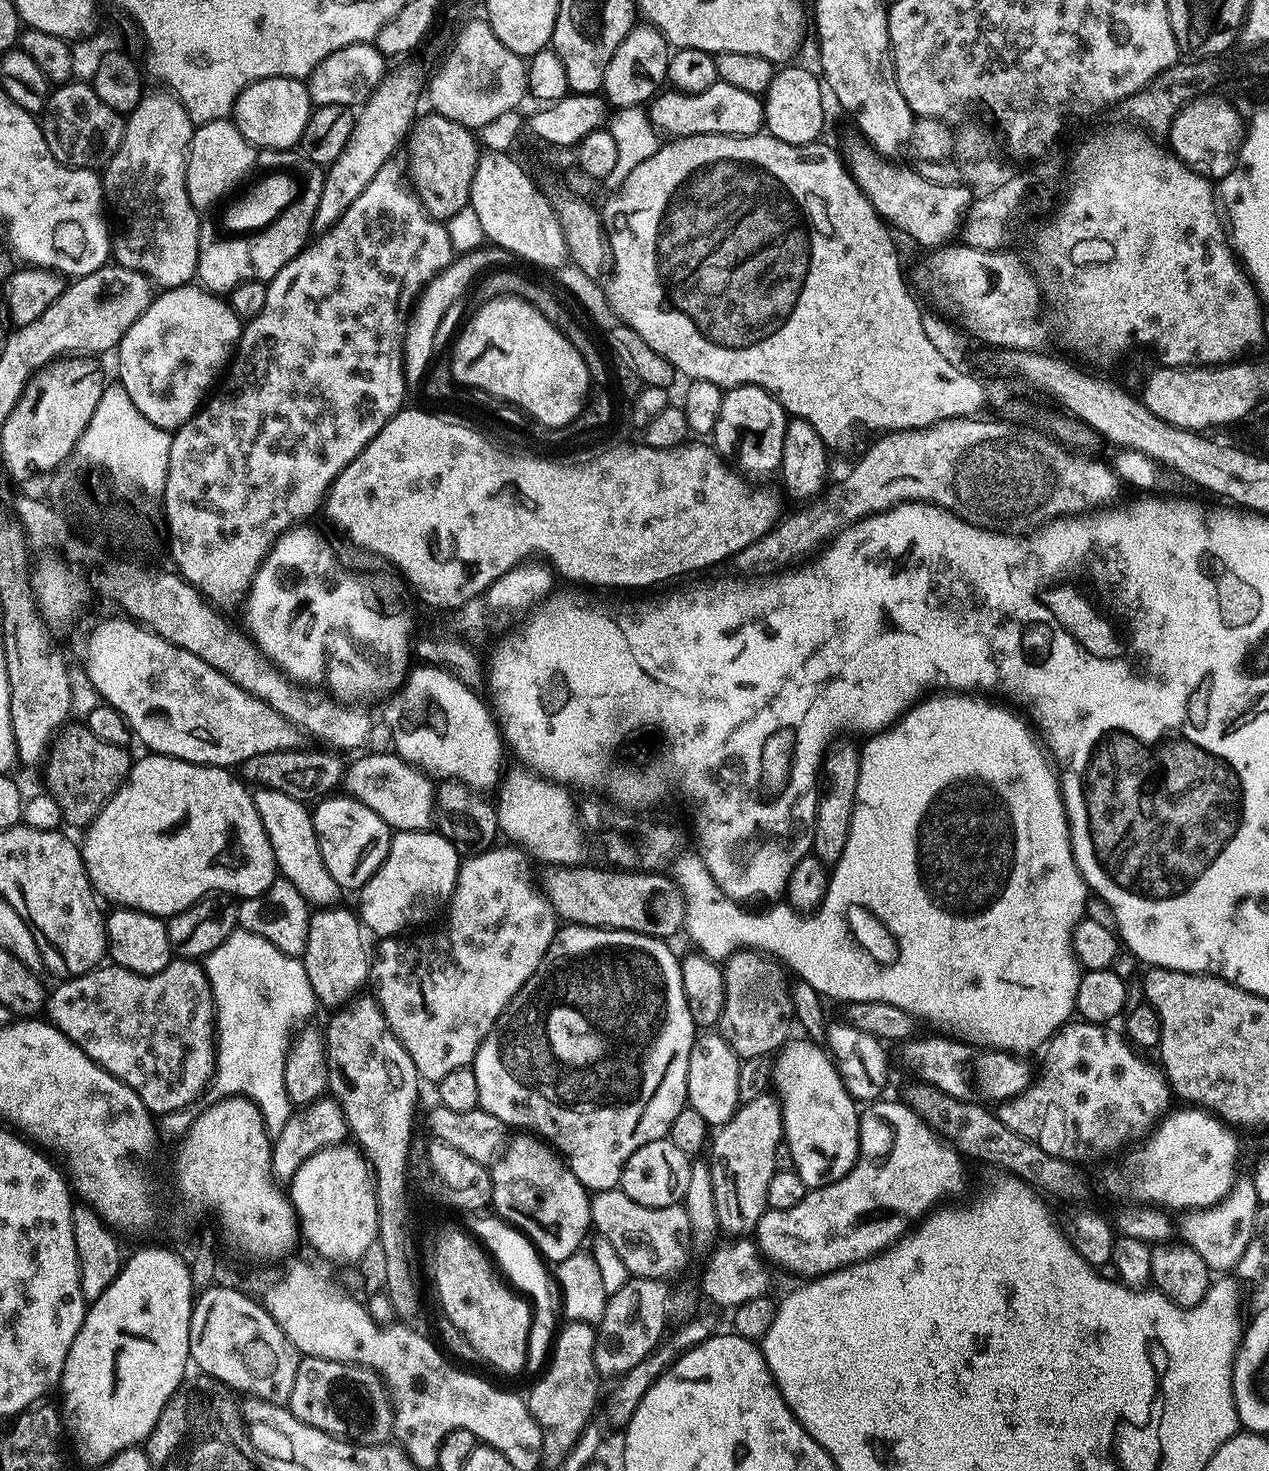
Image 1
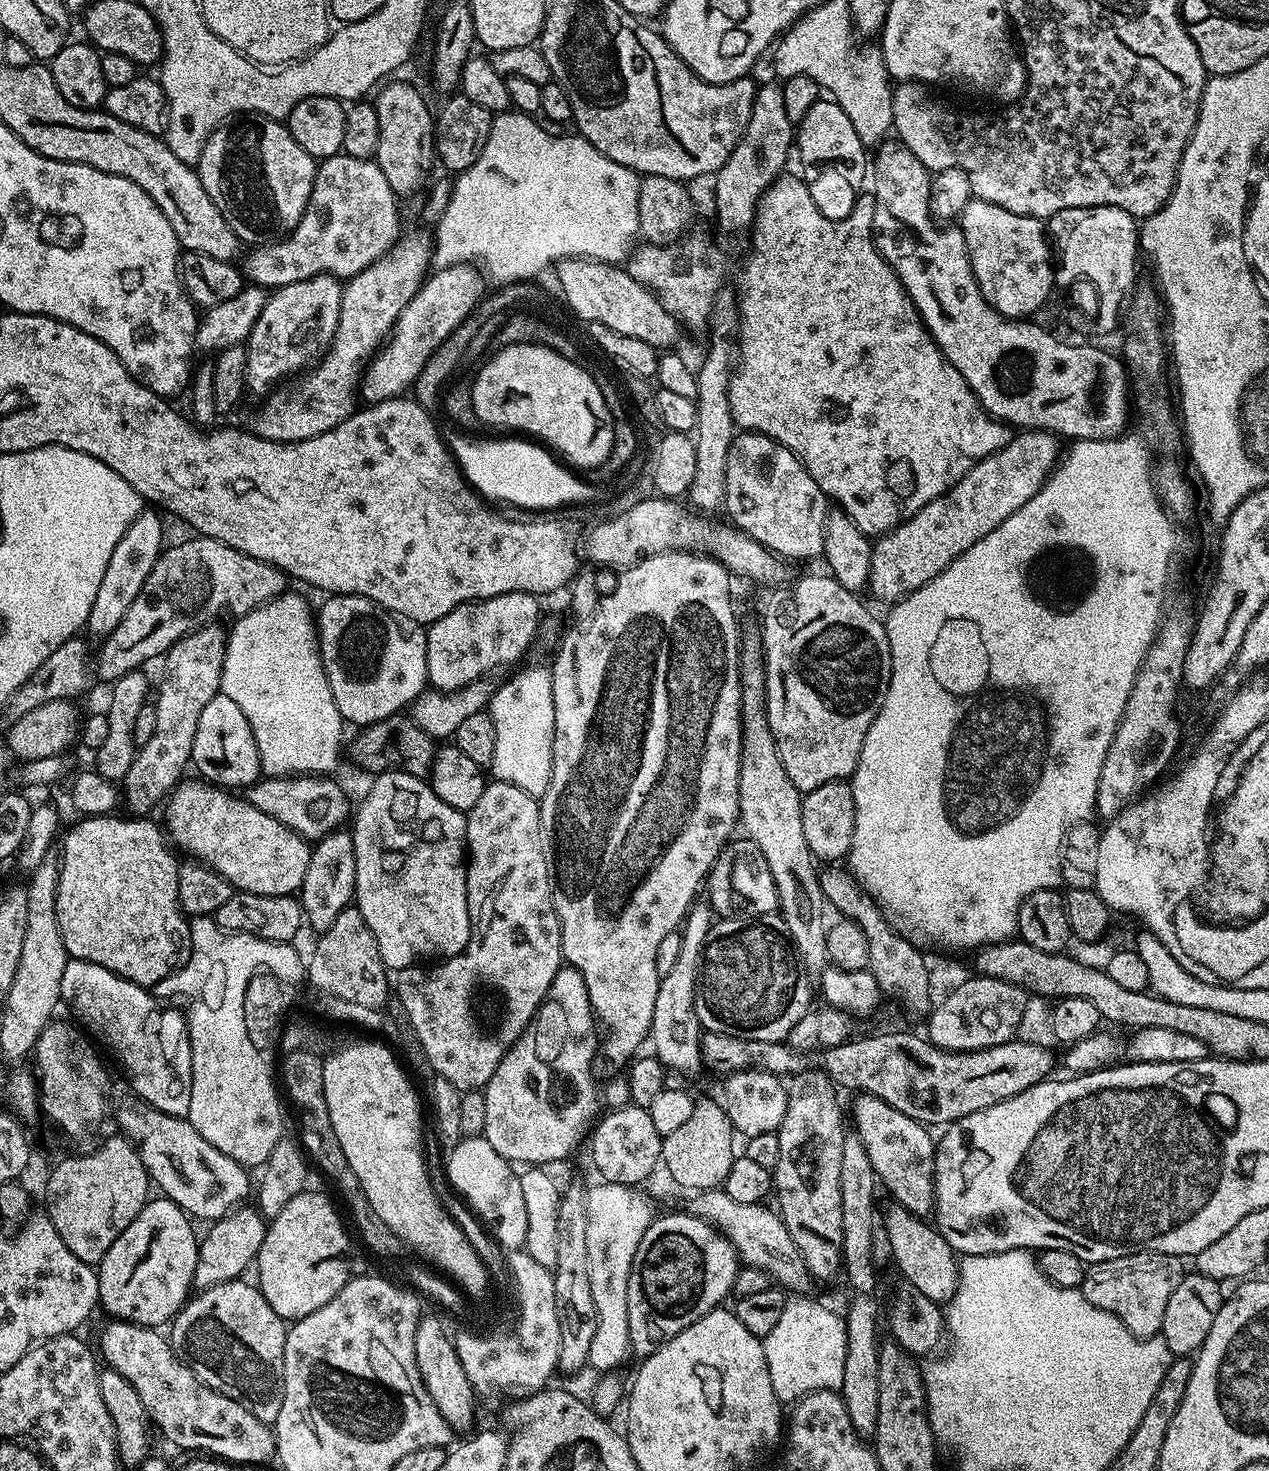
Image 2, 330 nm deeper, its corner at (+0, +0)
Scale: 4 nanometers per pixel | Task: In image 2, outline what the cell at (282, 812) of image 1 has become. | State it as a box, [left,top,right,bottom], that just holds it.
[191,694,261,786]

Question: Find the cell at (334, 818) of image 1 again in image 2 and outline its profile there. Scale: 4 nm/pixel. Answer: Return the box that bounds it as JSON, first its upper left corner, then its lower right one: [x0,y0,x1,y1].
[246,774,352,842]

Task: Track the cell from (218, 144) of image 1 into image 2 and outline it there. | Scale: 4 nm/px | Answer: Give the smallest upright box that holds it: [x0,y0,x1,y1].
[198,118,318,246]

